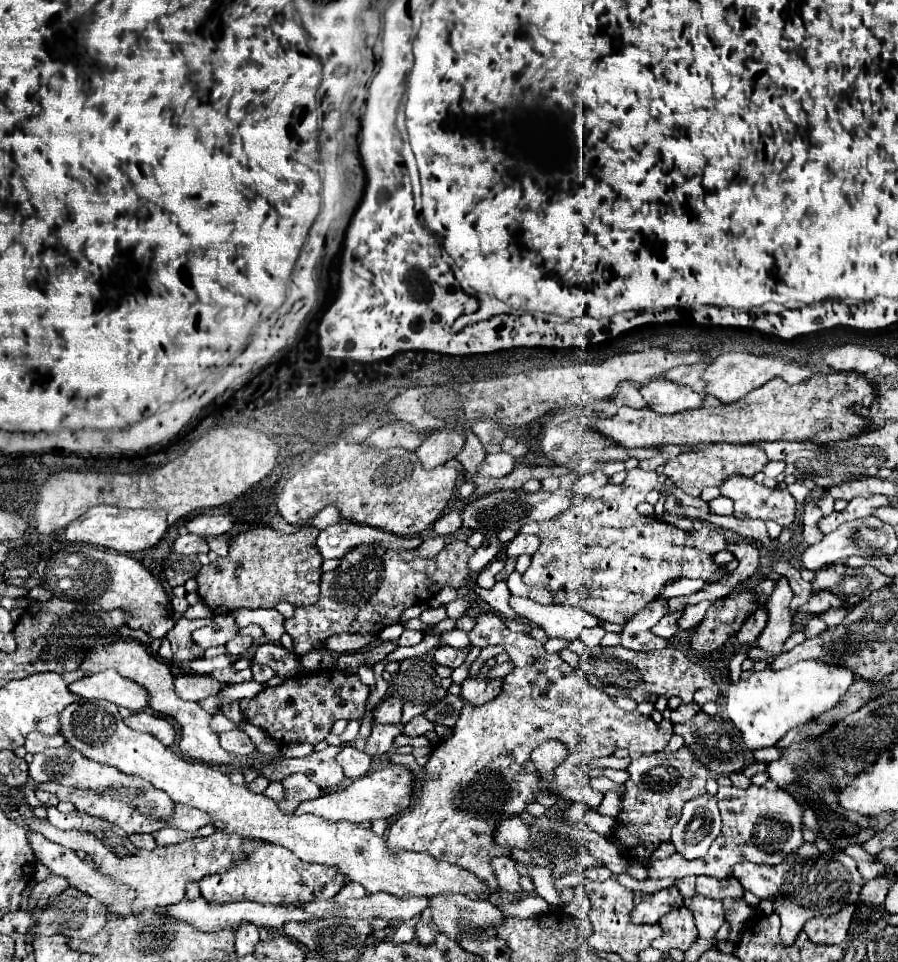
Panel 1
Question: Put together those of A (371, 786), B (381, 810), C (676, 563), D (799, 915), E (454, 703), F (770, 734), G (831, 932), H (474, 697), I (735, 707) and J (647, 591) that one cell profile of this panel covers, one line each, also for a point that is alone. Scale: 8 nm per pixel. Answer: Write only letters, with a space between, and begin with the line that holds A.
A B
C J
D
E
F I
G
H

